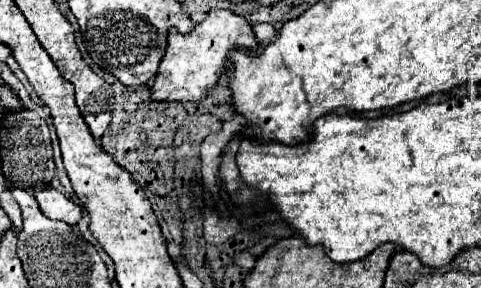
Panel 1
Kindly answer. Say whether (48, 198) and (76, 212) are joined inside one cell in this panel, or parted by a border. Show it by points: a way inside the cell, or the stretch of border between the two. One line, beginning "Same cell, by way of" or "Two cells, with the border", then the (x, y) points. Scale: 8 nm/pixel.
Same cell, by way of (71, 216)

